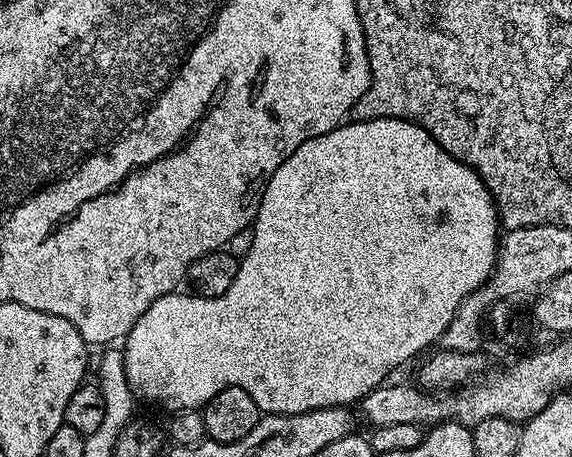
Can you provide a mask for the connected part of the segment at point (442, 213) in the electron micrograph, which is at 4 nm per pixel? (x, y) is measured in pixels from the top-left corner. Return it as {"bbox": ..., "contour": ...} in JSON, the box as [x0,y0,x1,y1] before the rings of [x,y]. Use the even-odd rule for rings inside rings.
{"bbox":[122,119,502,415],"contour":[[[407,119],[348,121],[336,127],[330,133],[308,139],[302,145],[298,145],[298,149],[294,149],[294,153],[290,153],[290,157],[286,157],[286,161],[282,161],[282,165],[278,165],[278,169],[274,169],[274,173],[262,193],[262,201],[258,205],[256,222],[252,224],[251,229],[253,231],[253,241],[251,242],[250,251],[239,258],[238,277],[234,277],[234,285],[230,285],[230,289],[226,289],[226,293],[222,293],[222,297],[202,297],[191,293],[163,295],[158,297],[158,301],[154,301],[154,305],[150,305],[150,309],[146,309],[146,313],[142,313],[142,317],[138,317],[138,321],[134,321],[130,333],[123,340],[122,350],[124,352],[124,364],[126,365],[126,381],[137,400],[145,399],[148,403],[157,403],[158,406],[165,407],[165,412],[168,413],[194,411],[203,409],[215,395],[222,393],[222,389],[237,387],[238,389],[246,389],[246,393],[250,393],[250,397],[254,397],[260,412],[269,415],[293,415],[294,413],[306,413],[314,409],[348,407],[349,405],[359,404],[360,400],[366,398],[374,388],[381,386],[389,378],[387,375],[395,367],[410,362],[415,355],[421,354],[420,356],[423,356],[425,354],[423,351],[431,343],[433,345],[439,344],[442,333],[446,333],[450,321],[454,321],[462,301],[470,293],[474,293],[480,287],[480,284],[496,270],[496,249],[502,238],[500,216],[496,214],[495,202],[479,173],[472,167],[467,167],[462,161],[458,161],[450,153],[446,153],[446,149],[442,149],[442,145],[438,145],[438,141],[434,141],[434,137],[430,137],[430,133],[425,127],[420,127],[416,123],[409,123]]]}

